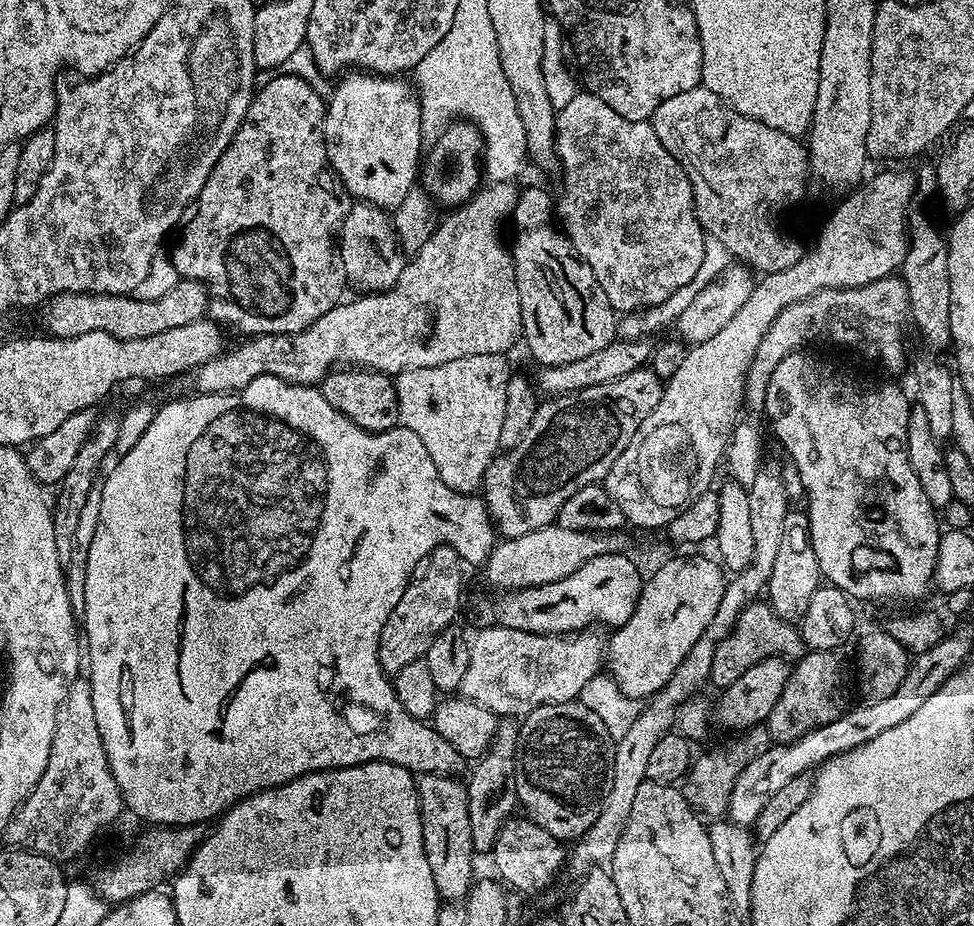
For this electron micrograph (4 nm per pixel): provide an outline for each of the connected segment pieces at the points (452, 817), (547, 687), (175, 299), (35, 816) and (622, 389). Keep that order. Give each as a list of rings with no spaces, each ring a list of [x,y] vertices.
[[[421,775],[416,793],[420,799],[420,821],[426,862],[430,862],[430,874],[434,874],[436,892],[444,902],[463,901],[474,883],[468,789],[455,776]]]
[[[484,626],[481,629],[481,632],[477,636],[473,635],[471,637],[470,666],[466,666],[466,675],[462,677],[458,692],[463,699],[474,702],[478,706],[486,706],[486,710],[490,710],[497,718],[523,718],[528,713],[534,711],[534,709],[541,708],[544,704],[567,704],[575,701],[579,697],[582,686],[586,686],[586,682],[590,682],[590,678],[598,675],[606,660],[606,640],[603,635],[600,637],[596,633],[599,631],[596,630],[569,632],[563,636],[547,636],[546,634],[510,630],[509,628],[501,628],[499,626]]]
[[[199,280],[175,281],[169,292],[161,294],[157,300],[139,300],[139,295],[110,296],[92,295],[91,292],[63,292],[51,296],[39,309],[43,331],[58,338],[74,338],[78,334],[105,332],[119,340],[150,338],[162,334],[162,330],[174,330],[174,326],[186,326],[201,319],[208,307],[208,291]]]
[[[78,678],[70,682],[70,690],[66,690],[66,698],[62,698],[62,706],[58,706],[56,729],[46,770],[34,786],[32,793],[12,815],[12,821],[2,834],[3,839],[8,839],[9,845],[26,848],[30,852],[40,852],[57,862],[65,862],[64,860],[72,860],[75,856],[82,855],[91,846],[92,839],[107,824],[114,823],[119,818],[120,812],[124,811],[124,799],[118,790],[118,782],[114,782],[114,774],[110,770],[110,762],[102,746],[102,734],[98,734],[98,722],[94,719],[92,687],[88,679]]]
[[[645,366],[622,378],[602,382],[602,386],[586,386],[577,392],[562,392],[545,399],[548,400],[545,404],[544,401],[537,403],[530,430],[522,434],[514,447],[492,457],[485,470],[482,499],[497,533],[504,538],[521,536],[530,534],[530,530],[556,523],[558,510],[562,510],[562,502],[566,502],[570,494],[578,494],[582,486],[599,484],[608,475],[618,454],[630,446],[630,438],[634,438],[638,426],[642,426],[646,414],[658,406],[663,393],[664,384],[660,377],[653,374],[651,367]]]

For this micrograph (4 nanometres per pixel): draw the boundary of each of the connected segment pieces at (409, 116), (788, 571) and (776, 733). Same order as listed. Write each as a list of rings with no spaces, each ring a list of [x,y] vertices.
[[[359,70],[349,71],[339,77],[340,85],[333,90],[332,97],[327,97],[324,109],[324,145],[328,167],[349,197],[356,196],[352,198],[385,210],[395,210],[402,198],[406,198],[406,194],[417,187],[418,173],[422,168],[420,143],[425,133],[420,122],[420,102],[415,87],[404,80],[407,79],[378,76]]]
[[[790,510],[782,522],[782,539],[774,557],[774,570],[770,570],[766,602],[774,610],[774,614],[778,614],[778,618],[798,622],[806,614],[806,606],[810,606],[810,598],[821,583],[818,554],[814,554],[814,542],[810,538],[808,513],[804,510]]]
[[[805,651],[799,660],[792,664],[792,673],[786,682],[786,690],[782,690],[782,698],[770,710],[766,727],[769,737],[773,741],[788,744],[796,740],[802,734],[814,730],[818,726],[826,726],[828,722],[834,722],[842,718],[842,714],[848,711],[852,692],[848,689],[850,684],[850,668],[844,665],[839,651],[813,652]]]

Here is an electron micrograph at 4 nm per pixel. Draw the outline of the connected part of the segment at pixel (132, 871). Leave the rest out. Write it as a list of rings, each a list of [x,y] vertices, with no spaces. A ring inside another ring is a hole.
[[[152,826],[132,844],[129,852],[121,854],[117,860],[109,862],[105,868],[96,872],[94,891],[107,900],[109,905],[124,904],[141,896],[144,892],[152,892],[161,887],[160,883],[171,881],[177,872],[188,864],[188,860],[196,852],[206,832],[200,826]]]

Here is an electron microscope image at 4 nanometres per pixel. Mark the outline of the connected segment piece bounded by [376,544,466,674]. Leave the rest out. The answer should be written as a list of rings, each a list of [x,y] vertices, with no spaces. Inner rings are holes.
[[[441,544],[435,548],[428,555],[427,562],[426,578],[418,578],[409,584],[394,606],[394,614],[390,614],[390,618],[386,618],[386,626],[382,626],[382,638],[376,657],[386,673],[394,674],[409,662],[423,658],[436,635],[457,623],[466,565],[451,544]]]

